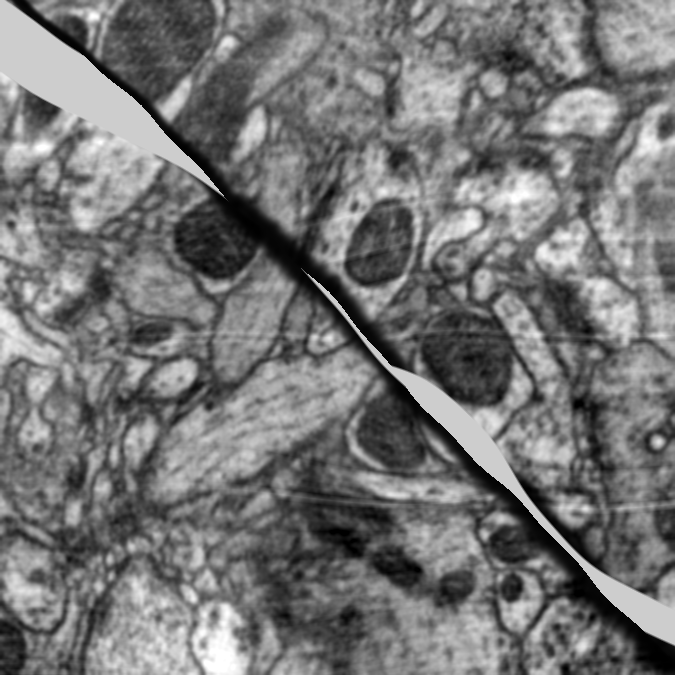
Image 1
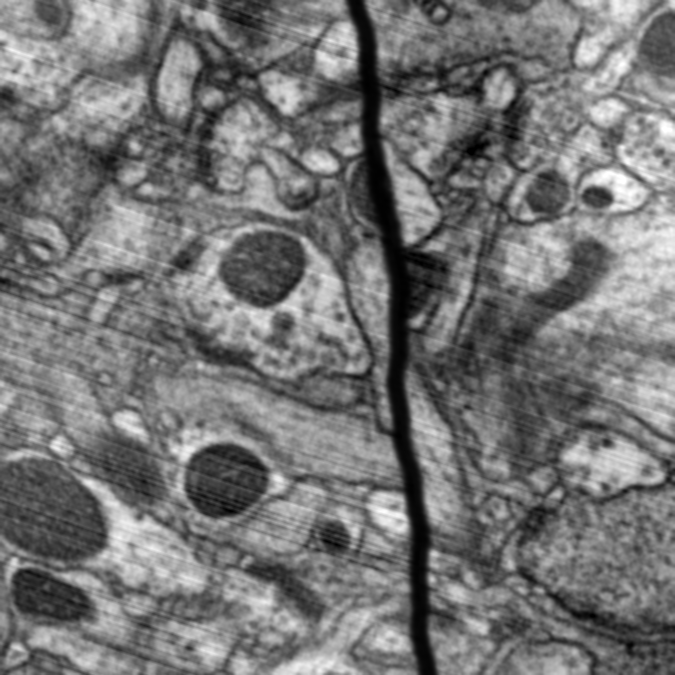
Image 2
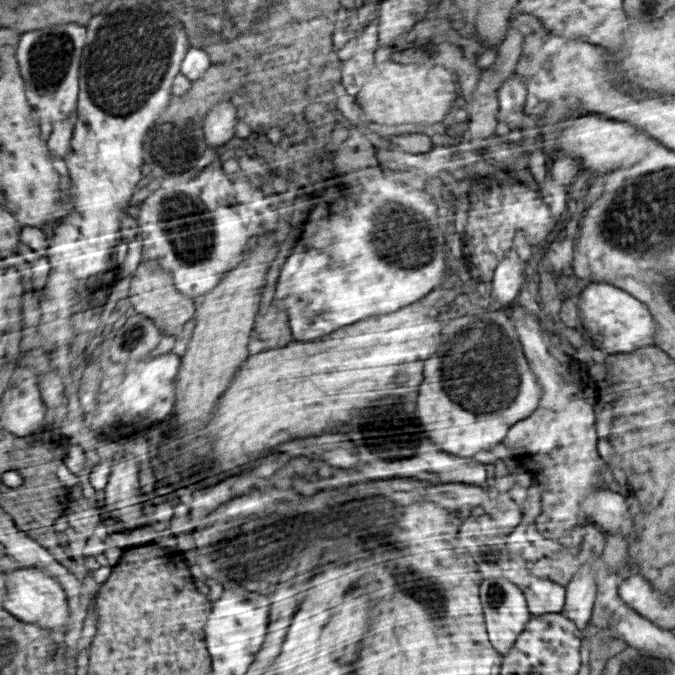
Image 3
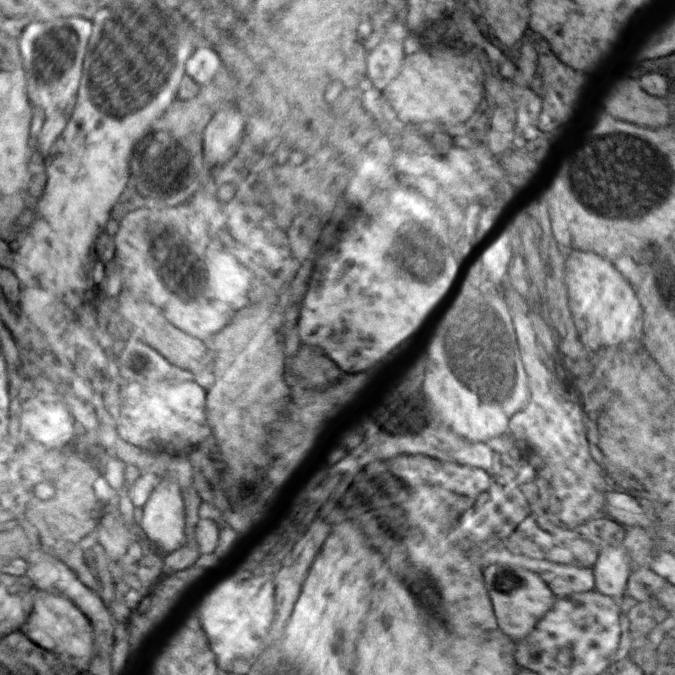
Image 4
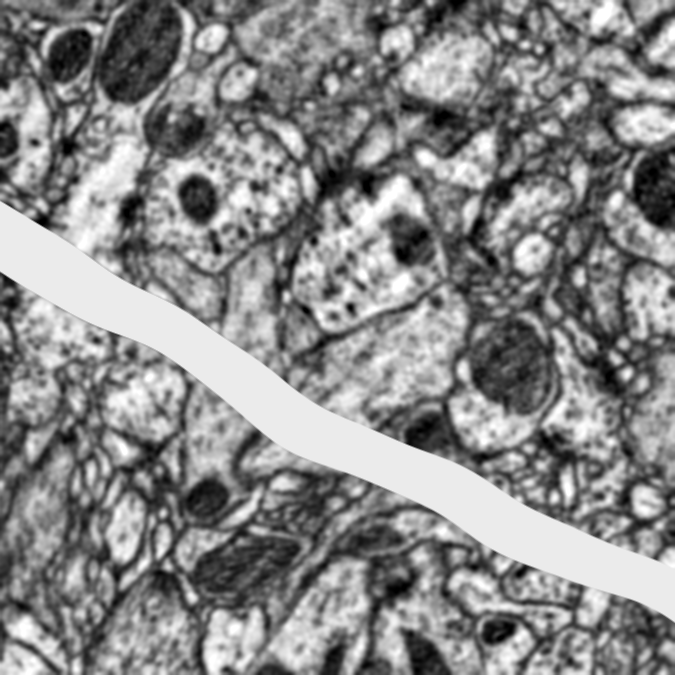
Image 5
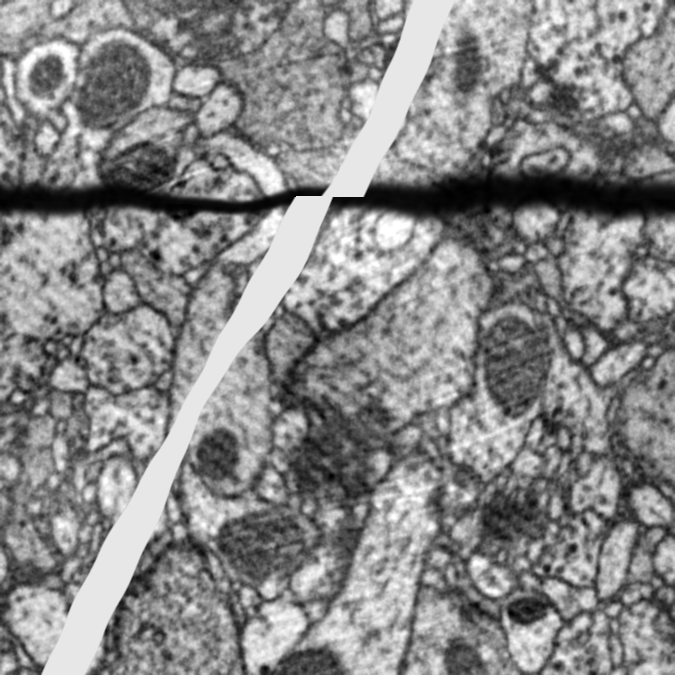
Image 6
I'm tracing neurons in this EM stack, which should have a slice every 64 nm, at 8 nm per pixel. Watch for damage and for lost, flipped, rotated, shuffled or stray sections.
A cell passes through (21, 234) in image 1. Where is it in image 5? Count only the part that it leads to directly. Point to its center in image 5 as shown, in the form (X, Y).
(15, 146)

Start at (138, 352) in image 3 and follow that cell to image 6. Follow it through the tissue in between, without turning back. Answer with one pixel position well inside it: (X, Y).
(120, 296)

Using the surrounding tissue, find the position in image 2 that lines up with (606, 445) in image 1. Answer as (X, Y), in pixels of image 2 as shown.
(436, 61)

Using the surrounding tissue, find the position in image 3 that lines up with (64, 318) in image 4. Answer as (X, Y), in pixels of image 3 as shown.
(80, 301)

